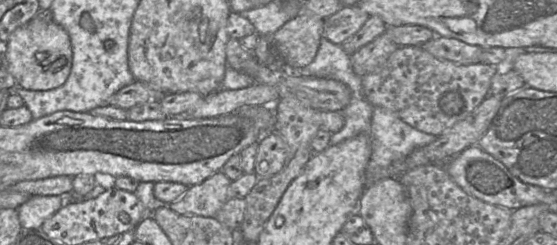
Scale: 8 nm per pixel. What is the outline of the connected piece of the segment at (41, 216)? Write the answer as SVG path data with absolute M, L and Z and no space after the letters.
M33 195L17 208L22 228L39 229L66 202L65 196Z

